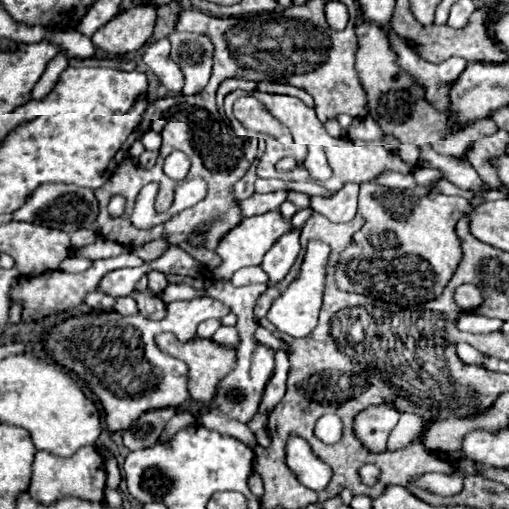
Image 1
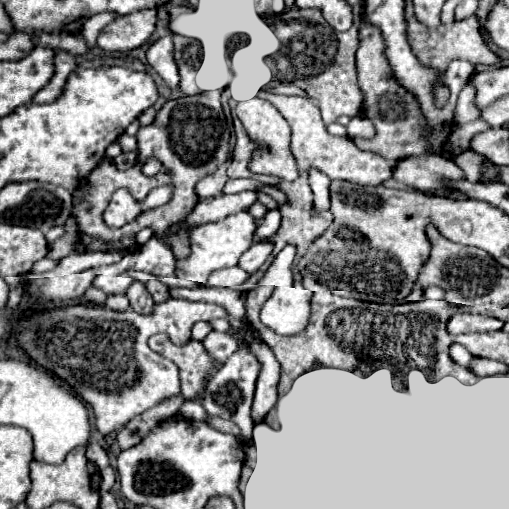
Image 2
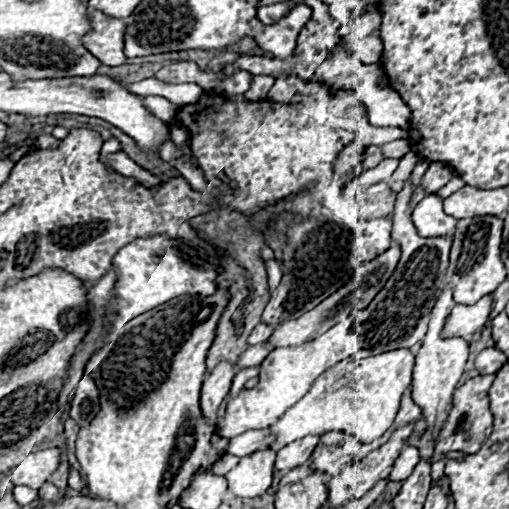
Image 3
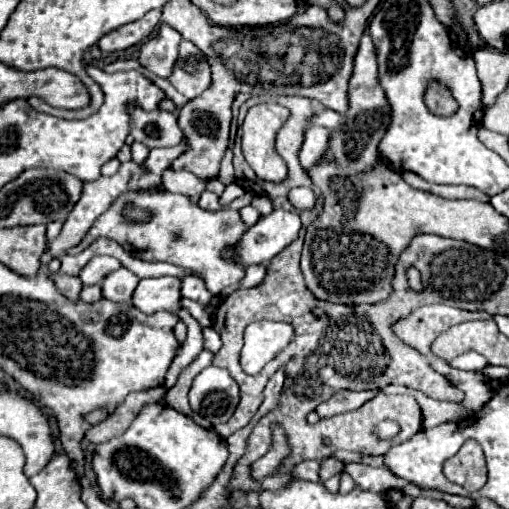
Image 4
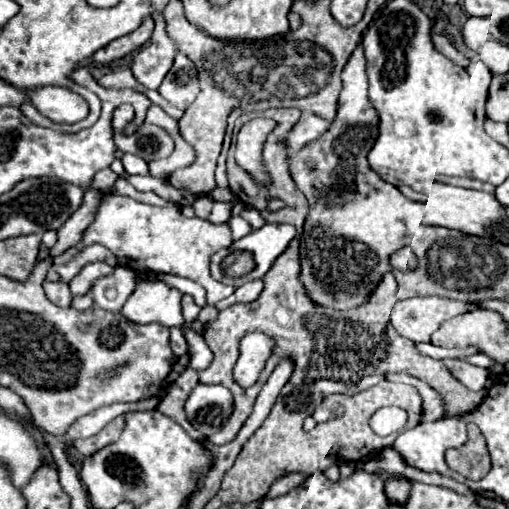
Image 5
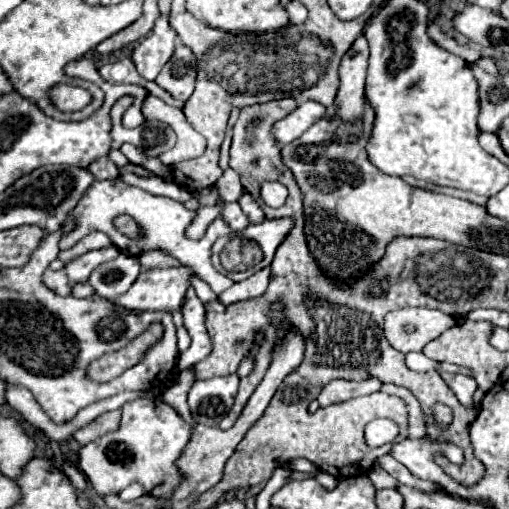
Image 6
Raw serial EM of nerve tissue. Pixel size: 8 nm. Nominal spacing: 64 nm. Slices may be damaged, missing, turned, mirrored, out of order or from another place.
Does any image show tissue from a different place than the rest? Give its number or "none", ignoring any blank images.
3

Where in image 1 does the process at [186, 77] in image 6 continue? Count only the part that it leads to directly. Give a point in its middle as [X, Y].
[194, 52]

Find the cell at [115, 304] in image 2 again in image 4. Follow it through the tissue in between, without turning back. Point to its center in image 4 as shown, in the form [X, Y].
[91, 294]

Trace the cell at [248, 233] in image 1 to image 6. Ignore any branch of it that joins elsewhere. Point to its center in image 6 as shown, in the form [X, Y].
[163, 222]

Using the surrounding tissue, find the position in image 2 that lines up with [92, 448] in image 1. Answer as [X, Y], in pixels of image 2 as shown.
[87, 448]

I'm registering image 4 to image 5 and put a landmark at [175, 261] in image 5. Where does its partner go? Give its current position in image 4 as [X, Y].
[179, 250]

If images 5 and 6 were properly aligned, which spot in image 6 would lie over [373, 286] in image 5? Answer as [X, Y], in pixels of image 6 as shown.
[377, 275]

